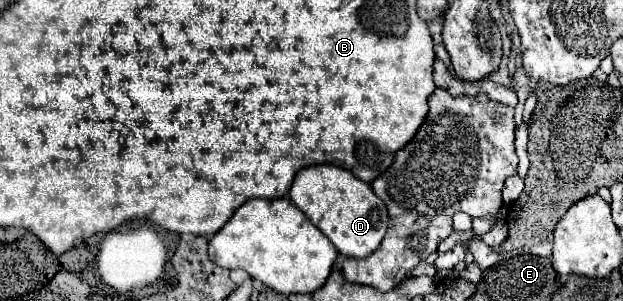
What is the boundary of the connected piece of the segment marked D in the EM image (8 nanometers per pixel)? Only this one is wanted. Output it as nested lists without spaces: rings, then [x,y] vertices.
[[[336,165],[306,167],[296,173],[290,187],[292,203],[336,245],[342,257],[368,257],[374,253],[388,229],[388,213],[384,201],[372,187],[352,175],[352,171]]]

